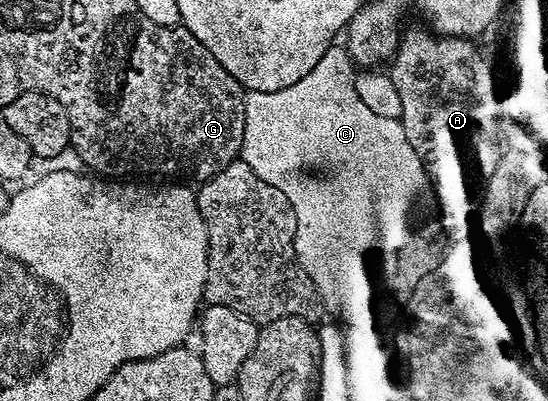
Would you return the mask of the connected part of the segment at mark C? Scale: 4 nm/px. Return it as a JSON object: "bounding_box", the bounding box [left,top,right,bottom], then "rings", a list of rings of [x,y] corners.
{"bounding_box":[240,43,442,330],"rings":[[[333,43],[322,55],[322,59],[318,59],[314,71],[310,71],[310,75],[302,75],[302,79],[298,79],[298,83],[273,93],[249,92],[244,103],[244,142],[240,148],[240,157],[251,167],[254,175],[258,175],[266,183],[278,187],[278,191],[282,191],[282,195],[286,195],[296,216],[296,258],[300,260],[303,269],[308,272],[309,279],[316,285],[323,308],[327,312],[329,309],[330,312],[337,313],[341,317],[339,320],[349,330],[372,329],[379,317],[387,315],[388,308],[395,301],[407,302],[414,287],[418,287],[418,283],[422,279],[426,279],[426,275],[430,275],[430,271],[439,263],[442,256],[442,244],[440,245],[435,231],[430,226],[420,225],[417,227],[416,233],[412,230],[412,204],[419,199],[420,193],[429,192],[430,189],[428,173],[424,169],[424,160],[416,154],[414,147],[410,147],[410,139],[406,139],[406,131],[400,120],[374,115],[374,112],[366,107],[365,103],[362,103],[362,99],[355,93],[353,78],[352,56],[349,55],[343,44]]]}

